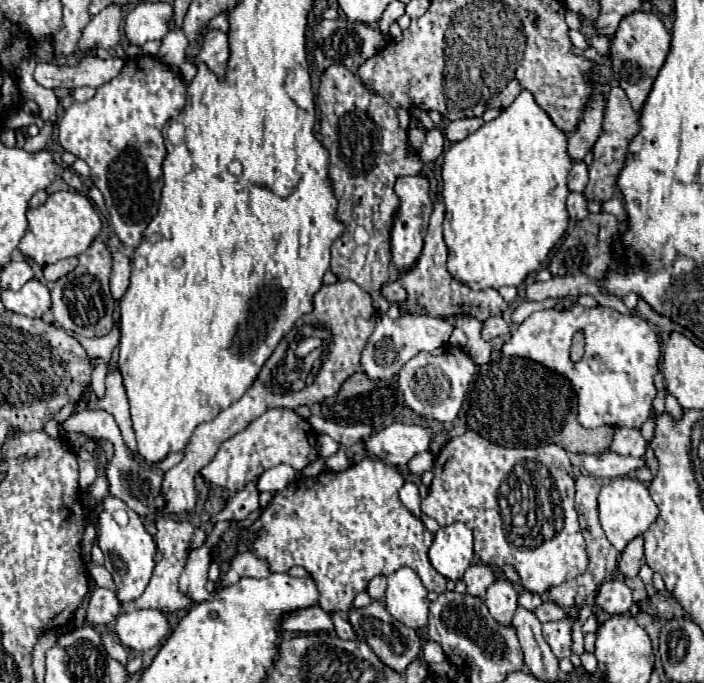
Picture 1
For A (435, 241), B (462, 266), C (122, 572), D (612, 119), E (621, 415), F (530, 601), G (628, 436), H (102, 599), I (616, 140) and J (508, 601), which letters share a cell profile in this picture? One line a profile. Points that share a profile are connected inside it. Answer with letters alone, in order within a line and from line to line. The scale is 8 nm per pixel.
A
B
C
D I
E
F
G
H
J

